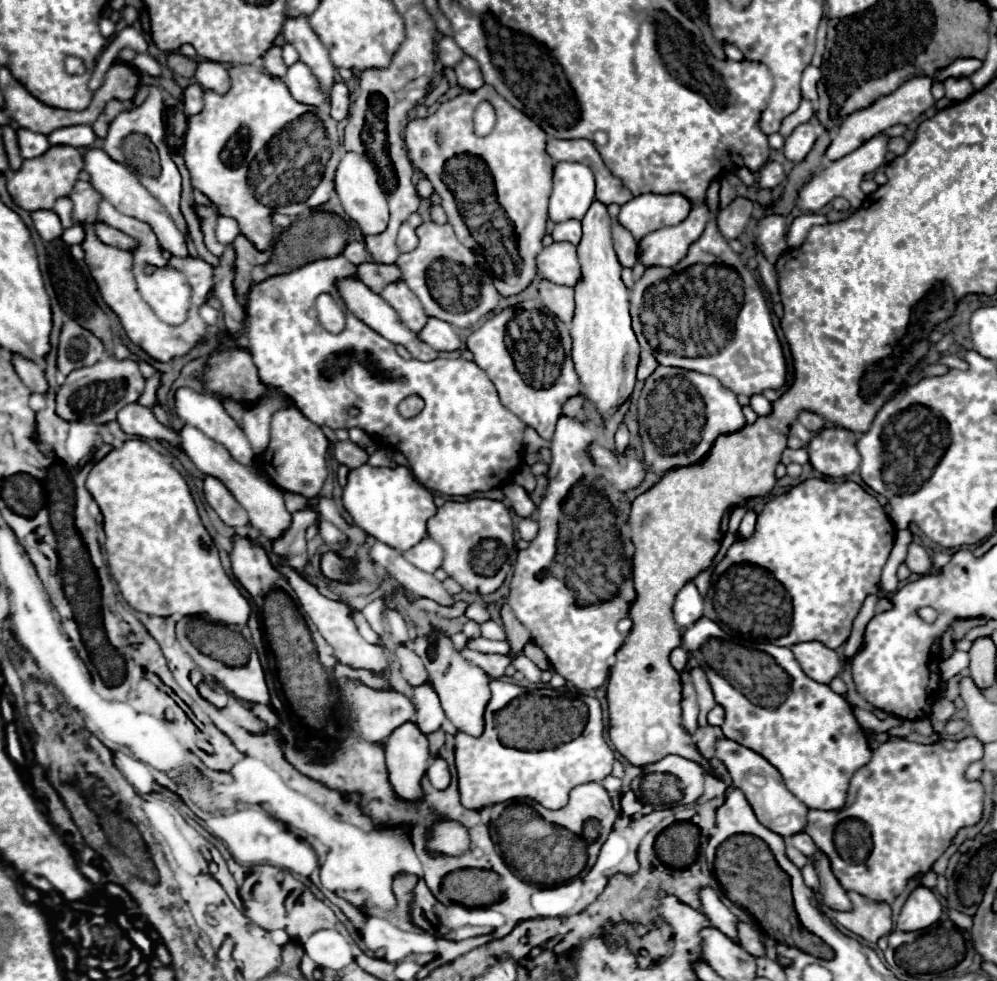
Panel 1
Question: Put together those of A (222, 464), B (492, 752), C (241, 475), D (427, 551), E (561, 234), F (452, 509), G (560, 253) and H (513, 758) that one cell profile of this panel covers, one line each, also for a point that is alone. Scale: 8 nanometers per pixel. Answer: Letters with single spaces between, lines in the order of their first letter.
A C
B H
D
E
F
G

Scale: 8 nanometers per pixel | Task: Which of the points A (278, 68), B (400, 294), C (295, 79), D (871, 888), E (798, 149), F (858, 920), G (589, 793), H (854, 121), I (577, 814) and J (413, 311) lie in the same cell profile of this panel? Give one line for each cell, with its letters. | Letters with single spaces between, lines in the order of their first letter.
A
B J
C
D
E
F
G I
H

